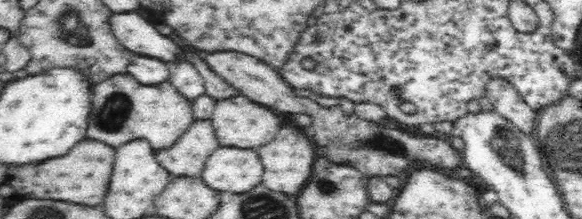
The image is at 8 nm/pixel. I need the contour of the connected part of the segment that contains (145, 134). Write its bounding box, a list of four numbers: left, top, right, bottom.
[84,72,194,152]

